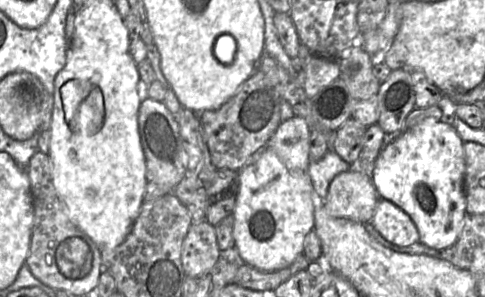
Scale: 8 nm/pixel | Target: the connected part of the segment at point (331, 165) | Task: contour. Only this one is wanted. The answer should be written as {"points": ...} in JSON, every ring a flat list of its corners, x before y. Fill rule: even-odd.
{"points":[[329,149,321,159,311,161,308,174,319,196,325,199,331,181,339,173,348,171,349,167,350,164,333,149]]}

